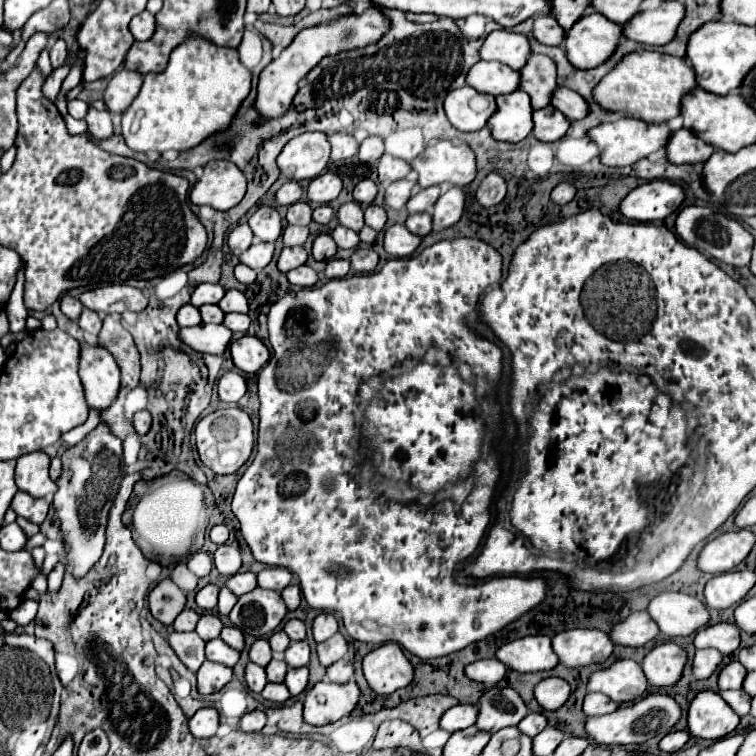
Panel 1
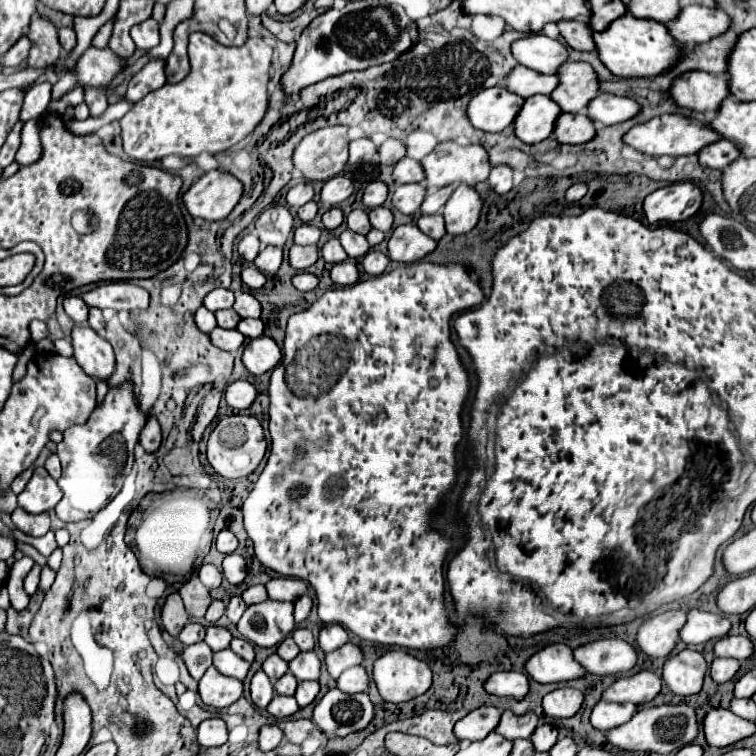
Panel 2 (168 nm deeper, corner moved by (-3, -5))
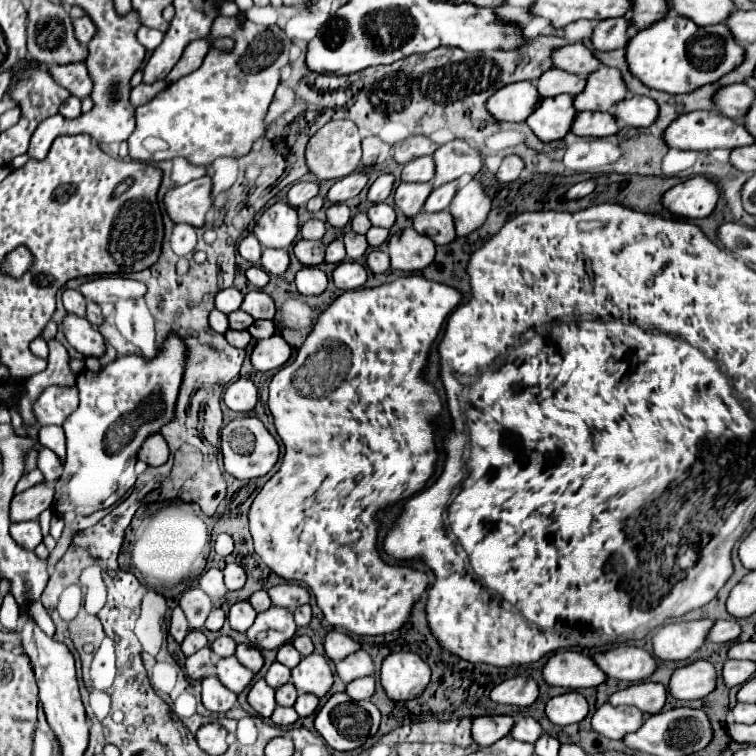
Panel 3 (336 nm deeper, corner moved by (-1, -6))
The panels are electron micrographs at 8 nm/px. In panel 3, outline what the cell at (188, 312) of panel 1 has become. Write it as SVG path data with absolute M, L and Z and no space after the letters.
M212 310L212 314L210 314L210 326L216 332L226 334L226 330L228 330L228 316L224 312L220 312L220 310Z

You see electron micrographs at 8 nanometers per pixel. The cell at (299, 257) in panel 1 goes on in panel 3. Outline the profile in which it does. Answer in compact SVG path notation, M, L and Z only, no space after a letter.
M298 240L294 246L294 254L304 266L322 264L324 252L326 252L326 246L322 244L322 240Z

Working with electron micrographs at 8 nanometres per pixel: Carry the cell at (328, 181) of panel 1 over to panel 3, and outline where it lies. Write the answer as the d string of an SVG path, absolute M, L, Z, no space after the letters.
M354 172L354 174L346 176L346 178L336 180L336 184L330 188L330 192L328 192L326 198L330 202L334 202L334 204L346 202L346 200L358 196L366 184L368 184L368 176L362 174L362 172Z

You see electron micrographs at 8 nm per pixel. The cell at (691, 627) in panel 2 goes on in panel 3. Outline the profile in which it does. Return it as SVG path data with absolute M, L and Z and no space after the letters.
M716 620L710 630L710 642L732 642L740 636L740 624L736 620Z

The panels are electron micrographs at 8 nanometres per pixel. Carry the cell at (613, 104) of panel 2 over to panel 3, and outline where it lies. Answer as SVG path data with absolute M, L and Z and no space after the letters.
M630 96L630 100L622 100L622 104L618 104L614 116L618 116L622 126L646 128L658 118L658 104L648 96Z

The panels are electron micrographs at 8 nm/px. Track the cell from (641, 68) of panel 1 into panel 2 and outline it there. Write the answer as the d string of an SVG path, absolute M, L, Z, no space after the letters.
M706 71L684 73L682 77L672 79L672 85L668 89L668 97L676 107L698 113L716 111L728 93L730 91L726 79Z

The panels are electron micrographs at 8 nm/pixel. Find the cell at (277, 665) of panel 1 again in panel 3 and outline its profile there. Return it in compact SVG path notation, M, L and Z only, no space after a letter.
M284 684L282 688L276 690L276 702L280 706L292 706L296 702L296 698L298 698L298 692L296 692L294 684Z

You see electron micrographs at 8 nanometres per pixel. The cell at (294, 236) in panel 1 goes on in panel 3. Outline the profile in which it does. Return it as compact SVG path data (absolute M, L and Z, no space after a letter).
M312 218L312 220L308 220L308 222L302 226L300 236L306 238L306 240L320 240L320 238L326 234L326 228L328 228L326 222Z

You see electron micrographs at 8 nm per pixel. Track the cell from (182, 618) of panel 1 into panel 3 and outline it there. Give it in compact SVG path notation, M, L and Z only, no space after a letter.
M192 630L182 642L182 652L184 652L184 656L190 656L190 654L198 652L200 648L204 648L206 644L208 644L206 636L200 630Z

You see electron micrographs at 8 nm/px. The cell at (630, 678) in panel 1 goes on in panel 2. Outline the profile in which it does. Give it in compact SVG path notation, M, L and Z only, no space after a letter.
M640 671L632 677L620 677L616 679L604 693L602 699L604 701L612 701L612 703L634 703L634 705L642 705L652 701L658 693L660 693L662 681L656 673L652 671Z

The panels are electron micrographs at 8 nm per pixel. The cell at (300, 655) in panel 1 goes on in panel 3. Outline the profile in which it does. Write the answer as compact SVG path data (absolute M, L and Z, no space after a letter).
M314 652L302 658L302 662L292 670L292 684L298 692L324 698L334 684L334 670L324 656Z

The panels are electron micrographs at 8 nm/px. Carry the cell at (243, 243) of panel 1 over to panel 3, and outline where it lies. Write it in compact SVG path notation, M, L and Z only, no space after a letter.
M248 234L248 236L240 242L238 252L240 252L242 258L250 260L252 264L258 264L258 262L260 262L260 256L262 256L262 246L260 246L260 242L256 240L254 234Z

